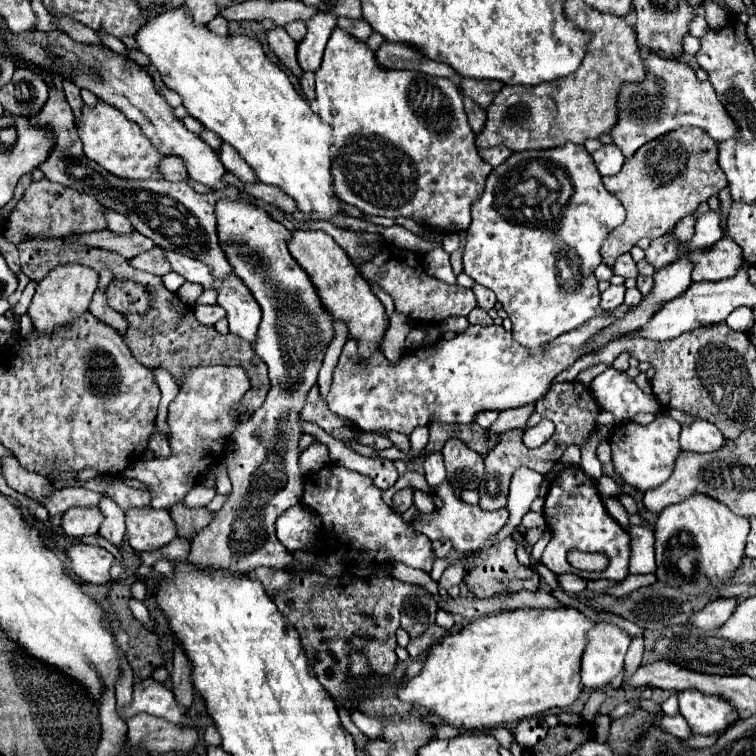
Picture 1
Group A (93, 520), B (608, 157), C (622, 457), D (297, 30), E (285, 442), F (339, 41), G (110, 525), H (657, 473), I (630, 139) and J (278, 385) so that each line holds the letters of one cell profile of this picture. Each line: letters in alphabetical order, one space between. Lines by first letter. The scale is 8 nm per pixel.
A
B
C H
D
E J
F
G
I

